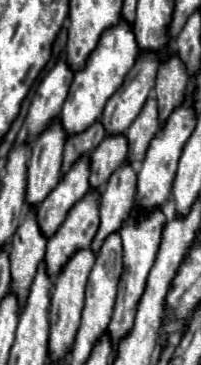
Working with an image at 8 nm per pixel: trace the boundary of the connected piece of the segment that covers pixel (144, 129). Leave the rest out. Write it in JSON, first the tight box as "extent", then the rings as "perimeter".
{"extent":[125,97,159,163],"perimeter":[[[149,97],[145,101],[141,113],[137,115],[137,119],[131,123],[131,127],[125,133],[127,139],[129,139],[129,155],[127,155],[127,159],[131,163],[141,161],[145,157],[149,141],[157,133],[157,129],[159,129],[159,109],[157,109],[155,97]]]}

